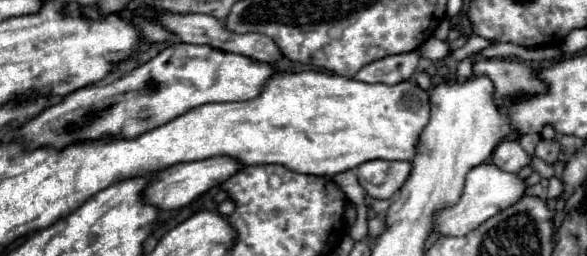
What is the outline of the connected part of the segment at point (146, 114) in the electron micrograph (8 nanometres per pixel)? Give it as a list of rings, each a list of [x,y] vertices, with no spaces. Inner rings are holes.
[[[172,44],[130,74],[80,88],[62,100],[56,100],[42,114],[28,120],[16,132],[16,140],[24,142],[28,148],[46,144],[64,148],[72,142],[96,140],[102,134],[110,134],[114,138],[136,138],[142,132],[162,126],[172,118],[208,102],[252,100],[260,94],[266,80],[274,72],[276,70],[272,70],[270,64],[242,54],[222,52],[212,46]]]

